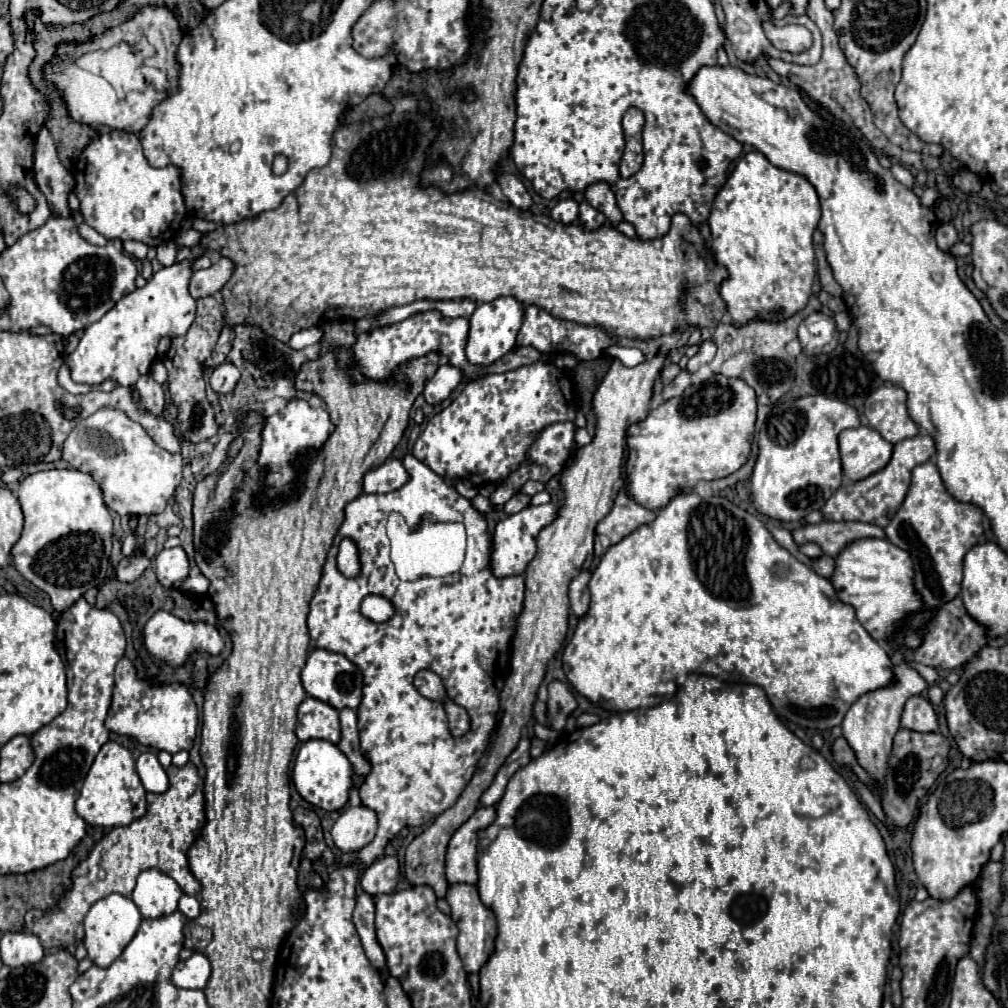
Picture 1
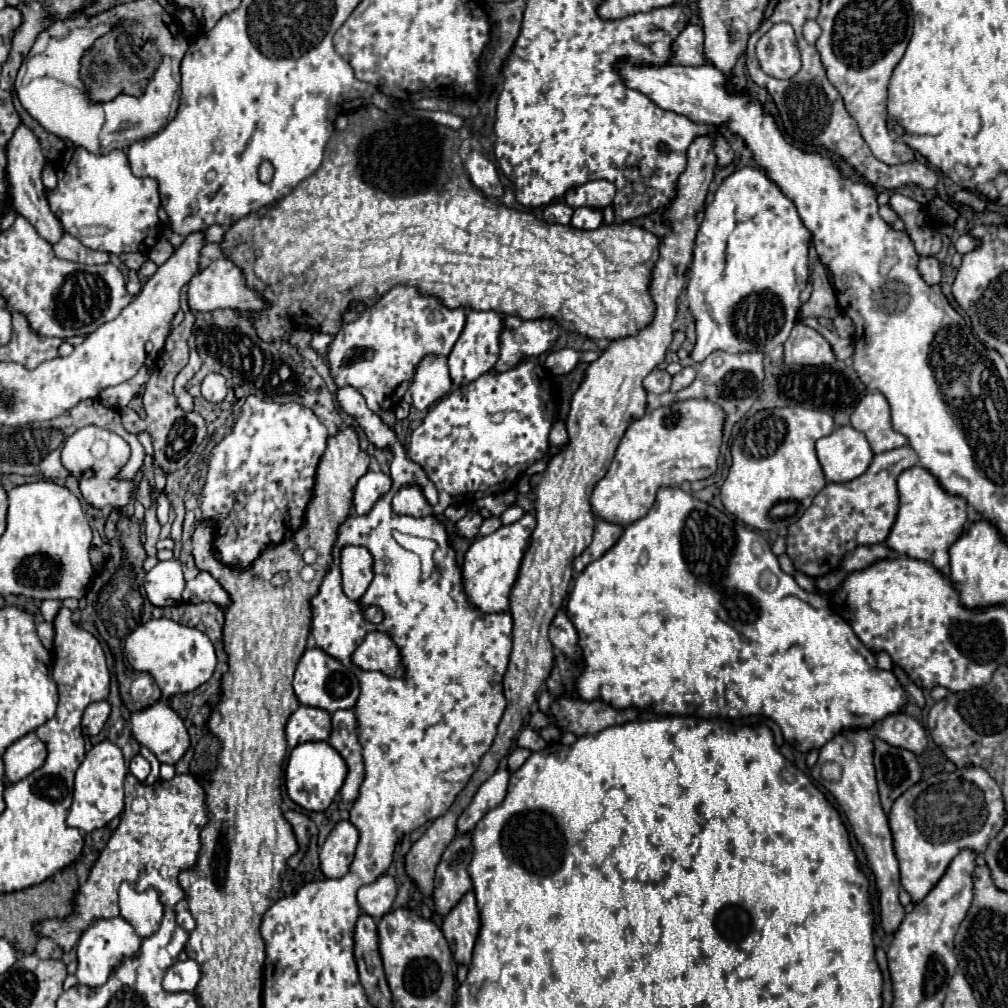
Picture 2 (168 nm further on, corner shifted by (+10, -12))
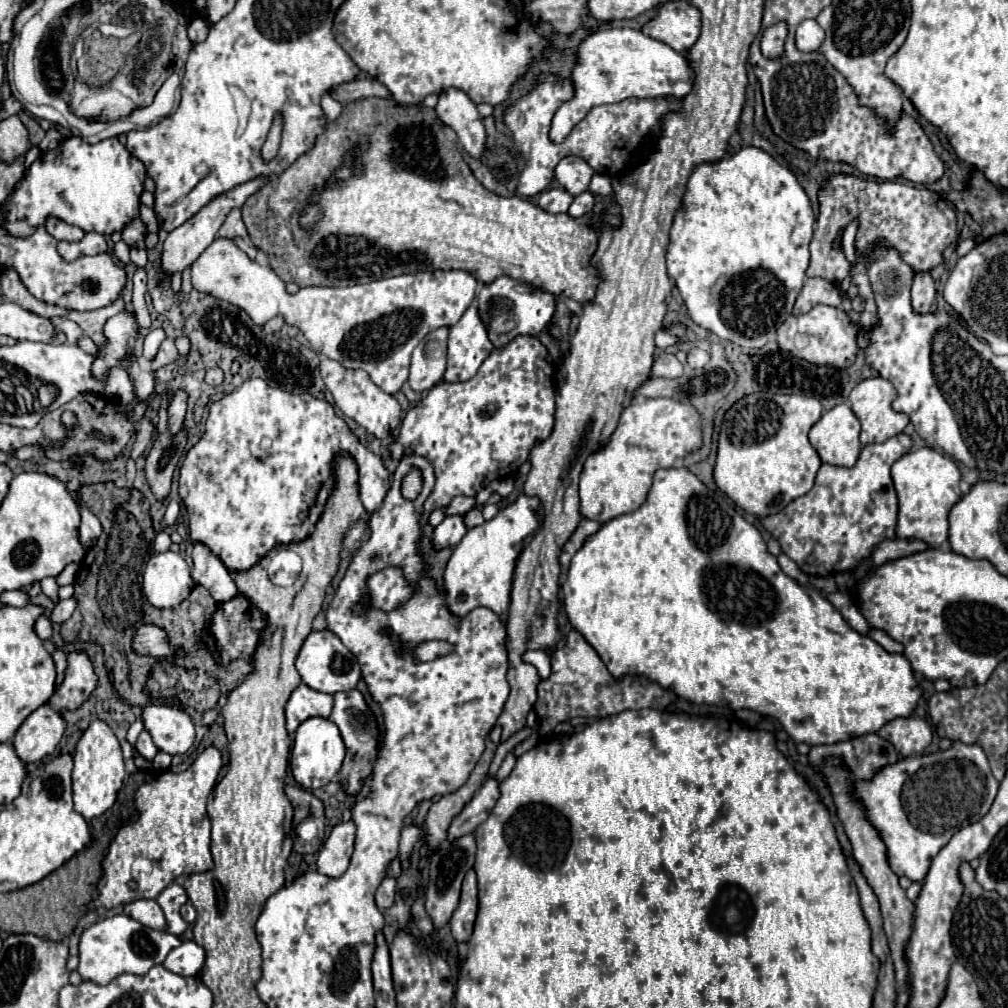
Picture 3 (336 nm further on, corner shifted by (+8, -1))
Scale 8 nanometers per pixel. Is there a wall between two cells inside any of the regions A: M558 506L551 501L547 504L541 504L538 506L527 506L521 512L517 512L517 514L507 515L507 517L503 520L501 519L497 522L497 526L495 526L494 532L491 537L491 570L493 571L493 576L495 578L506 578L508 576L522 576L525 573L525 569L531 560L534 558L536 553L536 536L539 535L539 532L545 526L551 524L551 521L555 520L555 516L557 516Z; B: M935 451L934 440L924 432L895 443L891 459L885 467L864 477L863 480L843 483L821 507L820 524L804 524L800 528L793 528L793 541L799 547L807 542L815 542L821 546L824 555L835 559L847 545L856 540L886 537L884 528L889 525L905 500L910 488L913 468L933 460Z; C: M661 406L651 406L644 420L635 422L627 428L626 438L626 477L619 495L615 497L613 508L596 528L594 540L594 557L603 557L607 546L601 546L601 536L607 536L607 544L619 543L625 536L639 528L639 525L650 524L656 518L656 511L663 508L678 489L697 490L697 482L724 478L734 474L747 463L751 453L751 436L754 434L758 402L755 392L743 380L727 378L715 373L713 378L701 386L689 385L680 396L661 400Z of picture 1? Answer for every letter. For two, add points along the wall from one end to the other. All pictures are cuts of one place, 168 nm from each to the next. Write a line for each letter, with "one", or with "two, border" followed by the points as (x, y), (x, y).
A: one
B: two, border (822, 521), (863, 521), (874, 523), (883, 529)
C: two, border (623, 489), (640, 505), (655, 511)

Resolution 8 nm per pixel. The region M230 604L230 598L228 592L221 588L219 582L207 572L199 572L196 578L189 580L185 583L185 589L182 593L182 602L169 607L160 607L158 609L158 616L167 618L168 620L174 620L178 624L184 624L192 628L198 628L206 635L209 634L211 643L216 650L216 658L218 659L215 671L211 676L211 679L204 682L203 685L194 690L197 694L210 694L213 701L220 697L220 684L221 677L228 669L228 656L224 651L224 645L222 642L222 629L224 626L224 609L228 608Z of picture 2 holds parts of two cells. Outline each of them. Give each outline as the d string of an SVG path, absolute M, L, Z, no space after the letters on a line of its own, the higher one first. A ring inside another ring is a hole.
M199 572L196 578L185 583L182 593L182 602L200 604L201 602L213 602L221 608L227 609L230 604L228 592L221 588L219 582L207 572Z
M181 602L175 606L160 607L158 612L160 617L174 620L184 626L198 628L206 635L209 634L216 650L217 665L211 679L194 690L194 693L210 694L213 701L217 700L220 697L222 674L228 669L228 656L222 642L224 608L213 602L201 602L197 605Z

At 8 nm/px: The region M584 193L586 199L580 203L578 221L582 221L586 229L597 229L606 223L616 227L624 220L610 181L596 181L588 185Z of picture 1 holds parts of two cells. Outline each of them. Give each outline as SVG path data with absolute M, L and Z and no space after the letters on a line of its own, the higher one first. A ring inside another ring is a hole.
M596 181L595 184L588 185L584 193L587 202L593 208L603 212L609 224L616 227L624 220L617 204L614 187L610 181Z
M587 199L580 203L578 221L582 221L582 225L584 225L586 229L597 229L600 228L600 225L608 223L605 214L599 209L593 208L593 206L587 202Z

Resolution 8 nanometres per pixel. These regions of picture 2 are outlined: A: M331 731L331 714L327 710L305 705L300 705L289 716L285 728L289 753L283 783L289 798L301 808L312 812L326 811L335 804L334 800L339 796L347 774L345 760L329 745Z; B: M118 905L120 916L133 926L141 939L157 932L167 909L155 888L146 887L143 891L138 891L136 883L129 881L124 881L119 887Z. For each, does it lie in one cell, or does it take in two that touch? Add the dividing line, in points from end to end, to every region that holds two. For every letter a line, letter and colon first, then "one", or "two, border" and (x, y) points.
A: two, border (328, 741), (305, 741), (289, 750)
B: one

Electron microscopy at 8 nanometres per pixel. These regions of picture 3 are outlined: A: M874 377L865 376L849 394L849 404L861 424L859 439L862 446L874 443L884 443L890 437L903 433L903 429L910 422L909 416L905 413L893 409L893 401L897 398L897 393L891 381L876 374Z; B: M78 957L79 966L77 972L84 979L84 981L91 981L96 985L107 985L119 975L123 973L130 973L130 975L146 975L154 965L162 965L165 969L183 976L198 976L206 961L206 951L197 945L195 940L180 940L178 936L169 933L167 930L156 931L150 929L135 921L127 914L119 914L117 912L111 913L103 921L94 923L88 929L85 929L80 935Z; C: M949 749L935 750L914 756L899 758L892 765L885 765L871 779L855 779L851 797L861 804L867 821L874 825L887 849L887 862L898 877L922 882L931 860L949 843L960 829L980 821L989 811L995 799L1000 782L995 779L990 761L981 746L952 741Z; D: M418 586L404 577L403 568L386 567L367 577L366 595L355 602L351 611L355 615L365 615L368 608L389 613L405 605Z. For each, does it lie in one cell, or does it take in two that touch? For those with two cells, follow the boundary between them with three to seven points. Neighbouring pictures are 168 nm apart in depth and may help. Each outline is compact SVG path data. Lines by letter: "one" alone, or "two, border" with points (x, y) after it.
A: one
B: two, border (181, 940), (166, 955), (163, 963)
C: one
D: one

